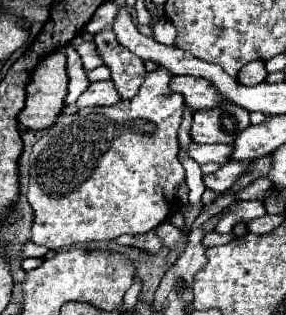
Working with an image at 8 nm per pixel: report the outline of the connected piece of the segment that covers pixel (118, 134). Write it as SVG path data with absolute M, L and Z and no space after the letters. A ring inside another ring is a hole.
M157 68L155 72L147 74L141 90L131 100L121 100L119 104L107 106L107 108L83 108L83 110L77 110L75 114L61 114L57 118L57 122L37 140L37 144L33 146L31 158L29 158L31 170L29 170L29 190L27 190L27 200L29 200L31 208L35 210L35 220L33 220L33 242L35 244L41 244L49 250L59 250L59 248L73 246L73 244L105 242L105 240L115 240L123 234L145 234L169 218L171 210L175 208L177 190L181 184L185 184L185 168L181 166L181 162L177 158L177 152L179 152L177 130L181 124L185 100L181 94L175 94L169 90L171 78L173 78L173 74L169 70Z

